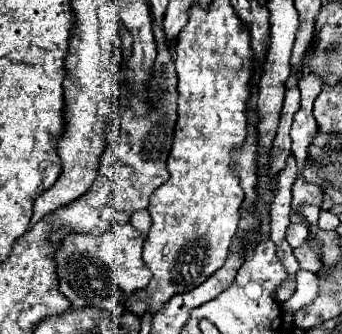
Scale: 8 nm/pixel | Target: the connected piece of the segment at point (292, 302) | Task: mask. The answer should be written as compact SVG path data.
M300 269L296 274L296 290L283 304L282 312L294 312L311 303L318 295L318 277L315 273Z

